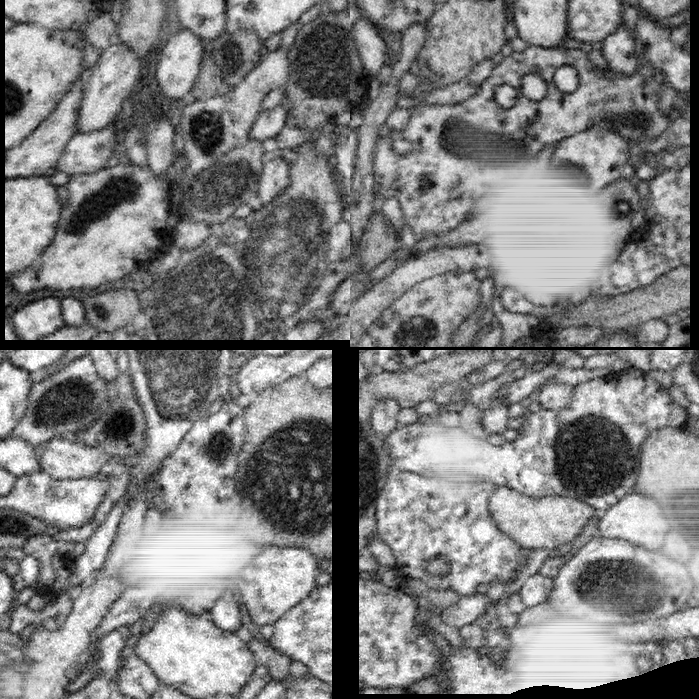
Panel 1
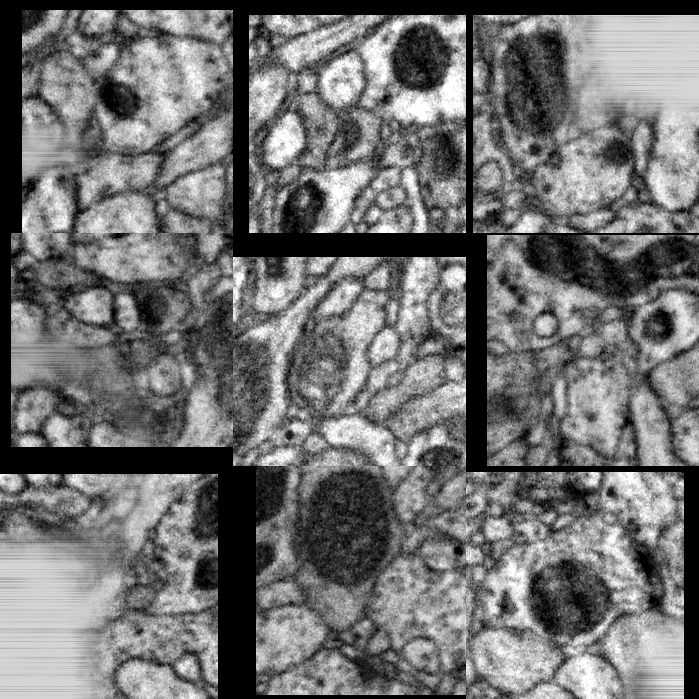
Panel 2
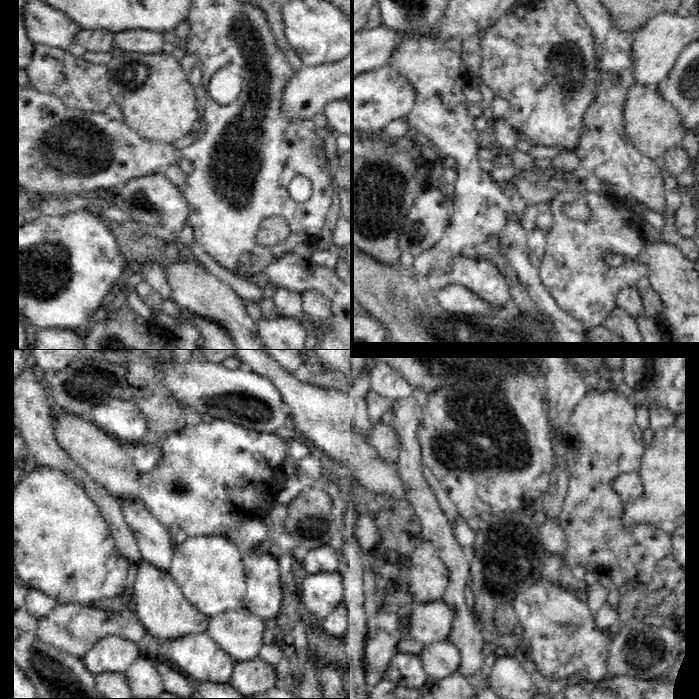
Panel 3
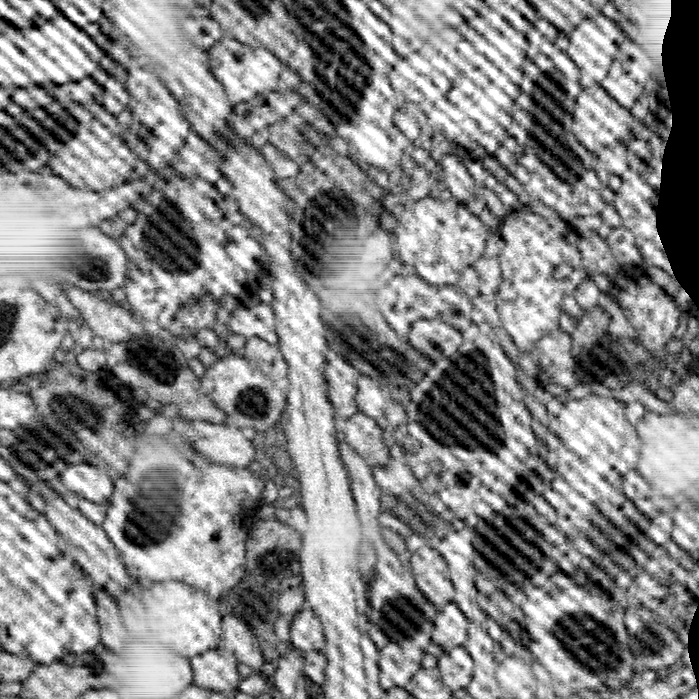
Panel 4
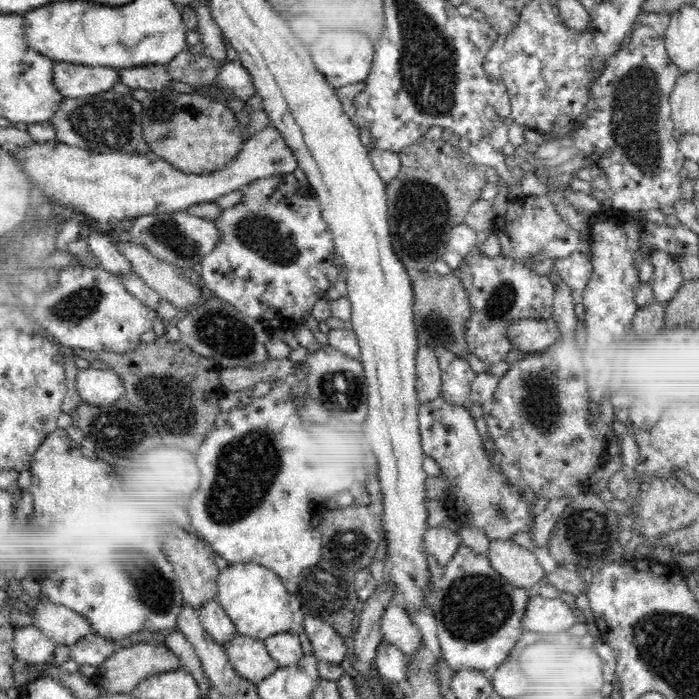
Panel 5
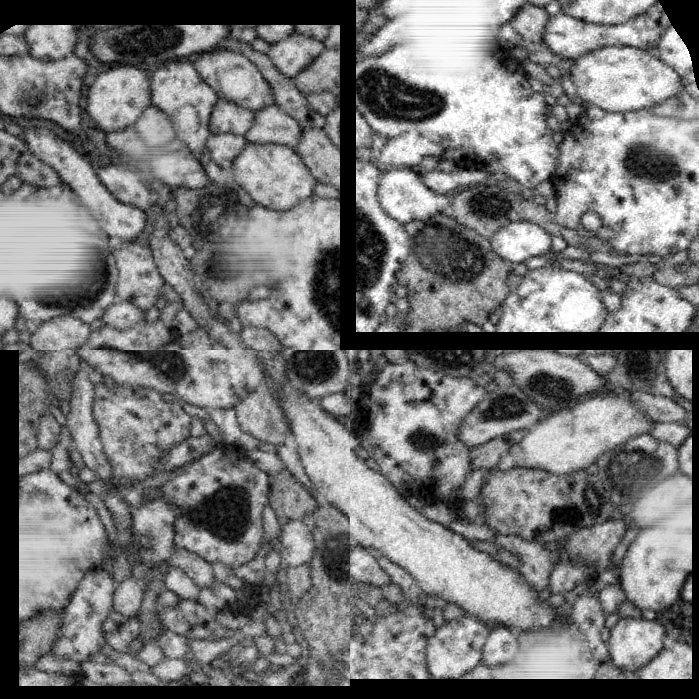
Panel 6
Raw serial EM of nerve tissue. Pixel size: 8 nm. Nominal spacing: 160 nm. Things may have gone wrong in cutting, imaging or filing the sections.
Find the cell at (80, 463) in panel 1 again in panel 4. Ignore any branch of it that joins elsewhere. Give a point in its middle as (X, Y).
(428, 568)

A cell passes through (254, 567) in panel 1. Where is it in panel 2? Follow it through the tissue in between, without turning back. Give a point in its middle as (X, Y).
(270, 641)

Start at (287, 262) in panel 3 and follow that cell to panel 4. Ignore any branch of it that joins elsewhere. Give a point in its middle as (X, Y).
(258, 321)

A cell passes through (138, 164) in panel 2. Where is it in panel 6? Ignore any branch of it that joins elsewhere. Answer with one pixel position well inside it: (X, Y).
(226, 117)

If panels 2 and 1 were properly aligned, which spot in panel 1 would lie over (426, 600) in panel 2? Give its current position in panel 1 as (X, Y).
(431, 518)

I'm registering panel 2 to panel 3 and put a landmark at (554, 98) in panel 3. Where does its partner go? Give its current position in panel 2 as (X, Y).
(552, 591)

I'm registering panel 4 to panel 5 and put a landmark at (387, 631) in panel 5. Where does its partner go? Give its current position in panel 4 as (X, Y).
(319, 642)

